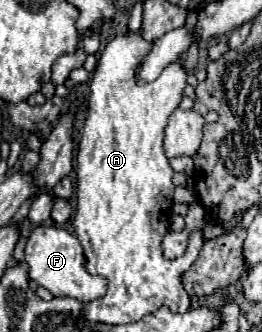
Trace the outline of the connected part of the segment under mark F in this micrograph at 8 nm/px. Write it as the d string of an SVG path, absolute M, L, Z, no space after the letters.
M36 226L26 242L26 262L30 266L28 276L38 286L44 286L54 296L70 296L82 302L92 302L100 296L104 296L104 290L108 288L108 280L100 276L92 276L86 270L86 258L82 244L76 236L68 234L64 228L56 226Z

